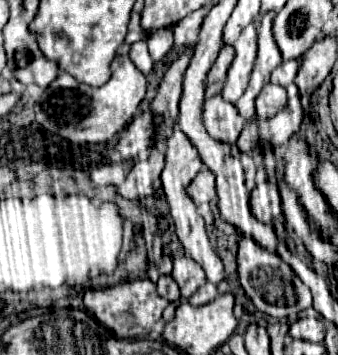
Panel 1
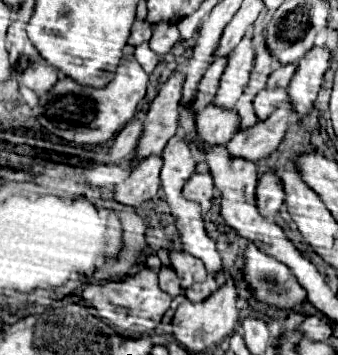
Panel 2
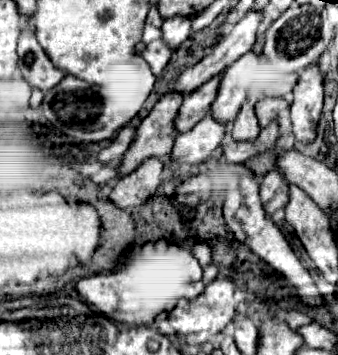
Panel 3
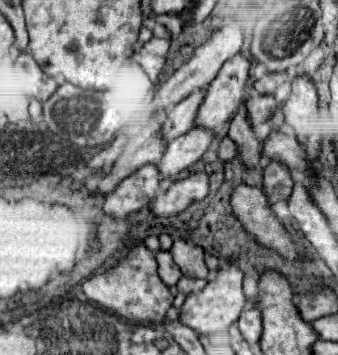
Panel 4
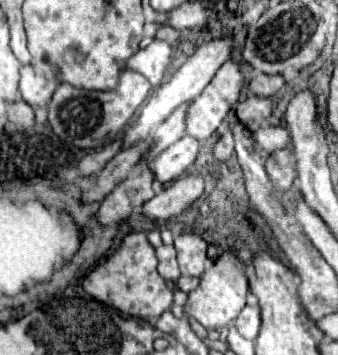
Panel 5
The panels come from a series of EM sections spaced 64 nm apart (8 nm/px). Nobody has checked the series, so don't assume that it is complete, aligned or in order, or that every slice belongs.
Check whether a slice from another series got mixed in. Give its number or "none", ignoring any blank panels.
none

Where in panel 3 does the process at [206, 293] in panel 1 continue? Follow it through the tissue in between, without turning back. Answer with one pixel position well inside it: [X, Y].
[189, 292]

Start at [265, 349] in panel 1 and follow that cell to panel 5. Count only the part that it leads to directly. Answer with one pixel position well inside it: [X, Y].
[248, 324]

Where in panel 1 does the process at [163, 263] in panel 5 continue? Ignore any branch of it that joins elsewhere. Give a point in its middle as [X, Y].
[167, 288]

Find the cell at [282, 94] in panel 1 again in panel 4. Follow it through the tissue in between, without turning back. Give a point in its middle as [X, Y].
[261, 107]

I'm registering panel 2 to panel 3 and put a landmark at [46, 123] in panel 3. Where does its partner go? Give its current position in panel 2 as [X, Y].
[43, 129]

